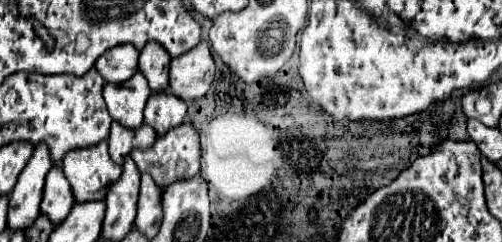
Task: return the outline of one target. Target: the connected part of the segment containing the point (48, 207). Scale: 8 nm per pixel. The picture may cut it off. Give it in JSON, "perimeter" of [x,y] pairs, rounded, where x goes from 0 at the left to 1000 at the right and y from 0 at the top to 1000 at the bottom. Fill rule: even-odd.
{"perimeter":[[[106,690],[94,715],[86,831],[82,831],[82,880],[90,880],[106,930],[118,930],[141,872],[149,822],[141,806],[141,764],[133,756],[133,731],[125,731],[122,690]]]}

